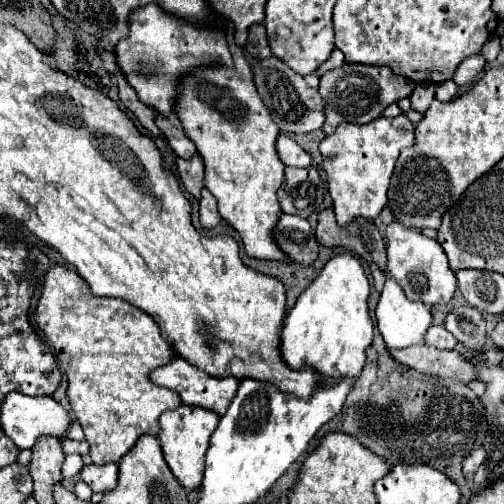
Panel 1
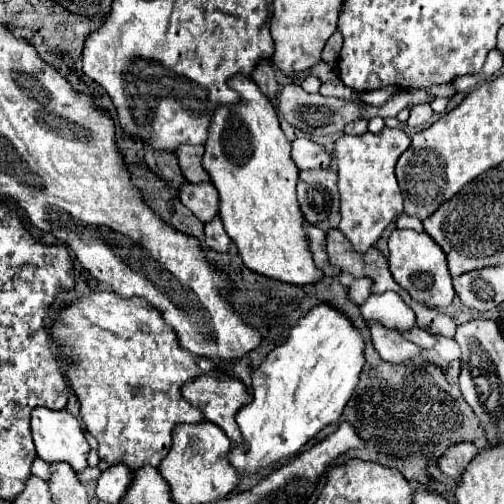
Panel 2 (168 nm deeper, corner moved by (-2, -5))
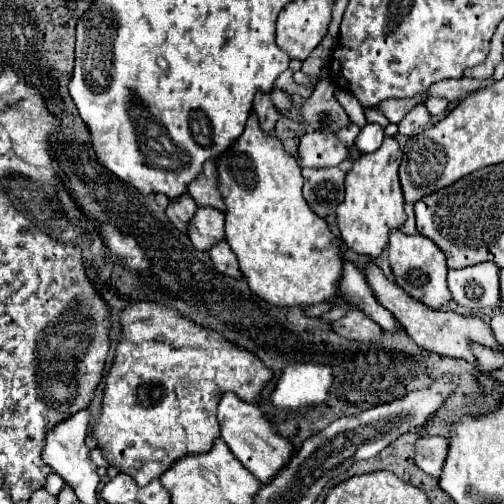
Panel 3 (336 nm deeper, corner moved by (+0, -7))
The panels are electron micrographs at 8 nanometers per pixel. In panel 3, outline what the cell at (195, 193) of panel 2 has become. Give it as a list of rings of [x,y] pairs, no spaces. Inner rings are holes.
[[[198,208],[188,222],[188,238],[194,248],[206,252],[212,244],[224,238],[224,214],[216,208]]]

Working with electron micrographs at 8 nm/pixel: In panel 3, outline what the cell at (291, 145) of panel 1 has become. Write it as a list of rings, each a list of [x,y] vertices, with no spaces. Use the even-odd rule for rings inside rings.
[[[310,132],[304,134],[300,138],[300,150],[298,150],[298,158],[300,158],[300,166],[338,166],[346,156],[348,156],[348,148],[344,144],[340,144],[340,140],[336,136],[326,138],[320,132]]]

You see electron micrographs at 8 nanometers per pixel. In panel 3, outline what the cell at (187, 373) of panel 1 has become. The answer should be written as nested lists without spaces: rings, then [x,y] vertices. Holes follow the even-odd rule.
[[[224,392],[218,398],[218,422],[222,430],[222,440],[228,444],[232,454],[242,462],[242,466],[254,474],[262,484],[272,480],[276,474],[276,468],[292,456],[292,446],[280,438],[274,430],[274,426],[264,418],[262,410],[256,404],[250,404],[246,400],[240,400],[234,392]]]

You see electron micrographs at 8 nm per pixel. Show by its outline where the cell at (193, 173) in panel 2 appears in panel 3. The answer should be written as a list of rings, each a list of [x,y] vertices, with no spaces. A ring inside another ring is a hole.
[[[206,160],[204,170],[198,174],[194,182],[188,184],[188,192],[198,206],[214,206],[224,210],[224,202],[218,190],[218,176],[216,176],[216,162]]]

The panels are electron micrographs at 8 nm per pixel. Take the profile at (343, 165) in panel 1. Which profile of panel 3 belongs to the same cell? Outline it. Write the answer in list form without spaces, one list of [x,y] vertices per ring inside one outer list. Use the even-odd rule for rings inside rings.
[[[386,136],[382,146],[372,154],[360,154],[346,174],[346,198],[336,210],[336,222],[342,240],[348,248],[366,256],[380,256],[388,244],[388,232],[402,226],[406,220],[404,198],[398,180],[398,166],[402,160],[402,150],[392,136]]]

